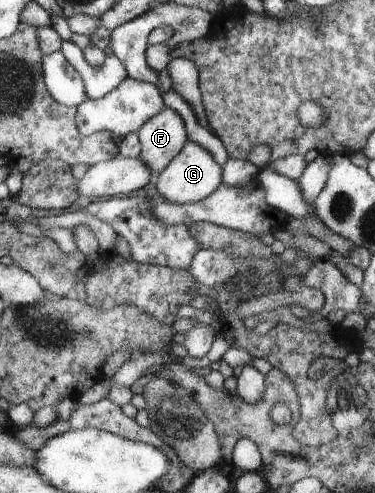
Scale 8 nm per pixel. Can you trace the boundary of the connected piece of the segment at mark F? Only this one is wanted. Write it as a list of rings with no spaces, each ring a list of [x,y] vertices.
[[[161,108],[136,131],[140,143],[139,159],[155,176],[181,151],[187,141],[185,125],[177,112]]]

